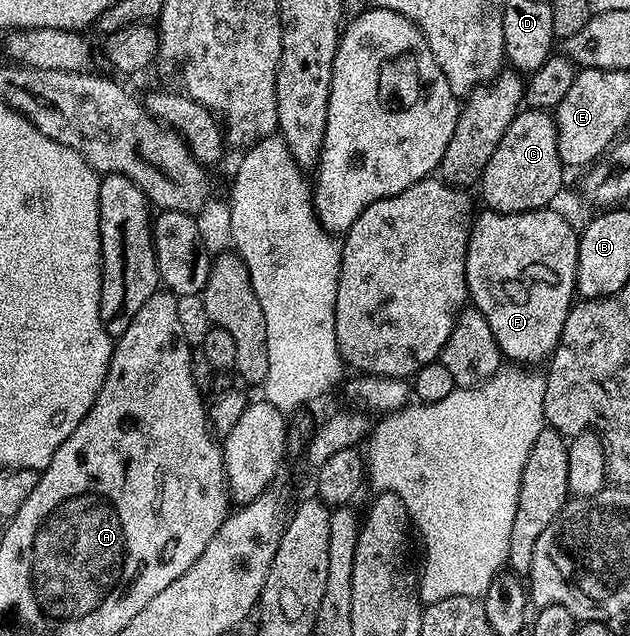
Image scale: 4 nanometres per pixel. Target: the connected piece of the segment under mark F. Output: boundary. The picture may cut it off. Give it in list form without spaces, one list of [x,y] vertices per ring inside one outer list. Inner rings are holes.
[[[483,209],[474,216],[471,225],[471,236],[467,246],[467,256],[465,257],[465,277],[467,278],[467,293],[470,302],[489,321],[489,329],[493,329],[493,337],[499,346],[500,356],[504,360],[510,361],[515,365],[531,365],[527,363],[542,364],[544,360],[554,351],[555,346],[559,343],[561,329],[565,325],[565,317],[572,309],[577,299],[575,289],[575,278],[577,277],[577,249],[579,248],[579,231],[571,228],[571,223],[556,209],[544,209],[542,211],[522,211],[521,213],[501,213]]]

